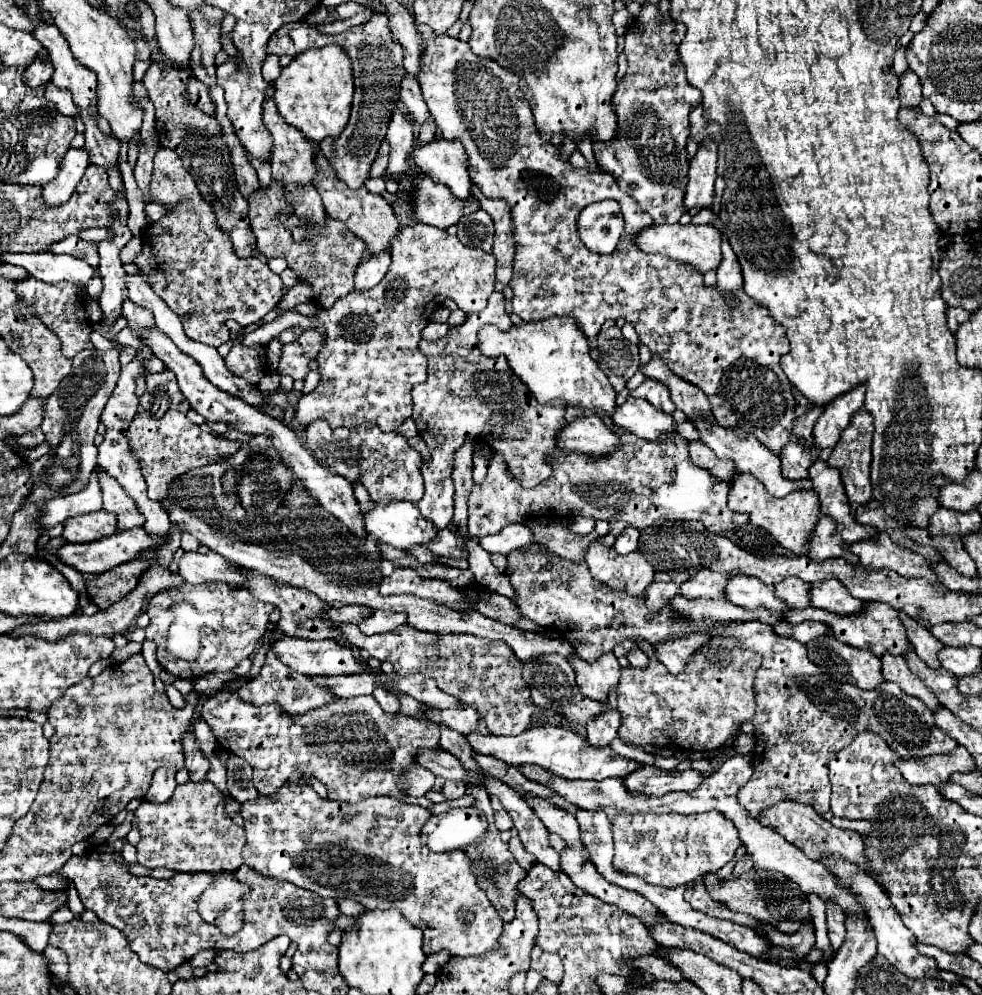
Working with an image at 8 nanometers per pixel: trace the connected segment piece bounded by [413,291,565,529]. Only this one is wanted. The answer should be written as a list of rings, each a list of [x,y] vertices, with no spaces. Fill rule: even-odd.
[[[495,291],[489,297],[489,303],[479,313],[469,313],[463,325],[451,327],[449,333],[437,341],[421,341],[419,349],[429,359],[427,367],[427,381],[413,387],[413,421],[417,425],[419,435],[427,443],[427,451],[431,455],[429,461],[423,461],[421,475],[425,479],[425,495],[421,501],[415,501],[415,507],[421,511],[425,519],[433,523],[435,529],[451,527],[453,519],[453,481],[451,481],[451,463],[457,449],[463,447],[467,439],[477,439],[487,443],[495,453],[499,453],[509,471],[521,481],[523,487],[535,487],[553,475],[553,459],[551,453],[557,449],[557,435],[563,431],[565,425],[565,409],[563,405],[541,405],[529,393],[529,389],[521,383],[521,379],[511,371],[505,357],[485,357],[479,351],[479,329],[483,325],[497,325],[499,329],[511,329],[511,319],[505,311],[505,297],[503,293]]]

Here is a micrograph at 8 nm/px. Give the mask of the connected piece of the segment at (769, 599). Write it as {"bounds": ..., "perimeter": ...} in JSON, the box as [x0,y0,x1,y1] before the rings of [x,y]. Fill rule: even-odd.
{"bounds":[727,573,789,615],"perimeter":[[[737,573],[731,577],[733,581],[729,581],[727,599],[733,605],[741,605],[743,609],[767,609],[779,615],[789,611],[789,605],[775,595],[775,585],[767,585],[763,581],[757,581],[755,577]]]}

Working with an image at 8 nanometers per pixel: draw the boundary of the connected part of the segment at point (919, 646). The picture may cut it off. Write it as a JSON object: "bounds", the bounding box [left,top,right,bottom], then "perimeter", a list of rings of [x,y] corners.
{"bounds":[899,613,941,669],"perimeter":[[[899,613],[907,633],[909,633],[909,641],[913,641],[913,649],[915,653],[931,667],[931,669],[941,669],[941,661],[939,661],[939,651],[941,651],[941,641],[937,641],[937,637],[933,637],[919,621],[915,621],[913,617],[909,617],[907,613]]]}

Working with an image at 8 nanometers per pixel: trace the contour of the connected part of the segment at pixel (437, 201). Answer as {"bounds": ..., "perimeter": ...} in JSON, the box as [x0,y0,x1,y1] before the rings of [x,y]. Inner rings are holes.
{"bounds":[413,175,479,229],"perimeter":[[[425,175],[413,179],[413,189],[415,219],[419,223],[447,229],[449,225],[455,225],[465,213],[473,213],[479,209],[479,205],[473,205],[473,201],[457,201],[449,187],[437,185]]]}

